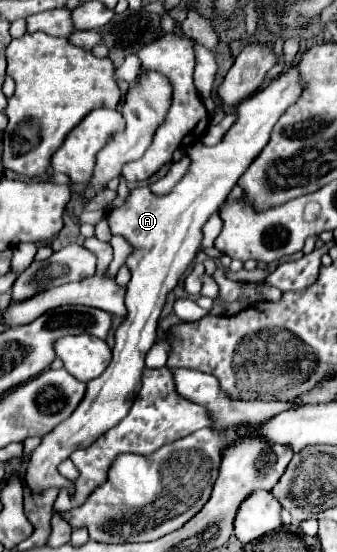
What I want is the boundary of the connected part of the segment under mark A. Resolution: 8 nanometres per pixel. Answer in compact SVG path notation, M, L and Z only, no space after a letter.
M295 62L289 70L273 78L265 90L255 92L237 106L237 120L219 144L209 148L197 142L187 148L191 166L169 194L153 194L149 186L133 188L125 204L107 212L111 234L123 236L133 246L133 252L125 260L127 268L131 270L131 280L125 294L127 316L115 330L113 360L107 370L87 384L85 398L77 410L65 422L55 426L53 432L49 432L31 454L25 470L25 486L31 494L39 494L47 488L67 488L71 482L59 476L57 466L67 460L73 450L91 446L101 434L117 426L127 416L135 396L141 390L145 356L157 340L157 322L165 306L165 298L179 284L197 252L201 250L205 222L221 208L239 176L269 142L273 126L281 114L285 114L285 110L299 100L303 90L305 80L299 74L299 62Z

